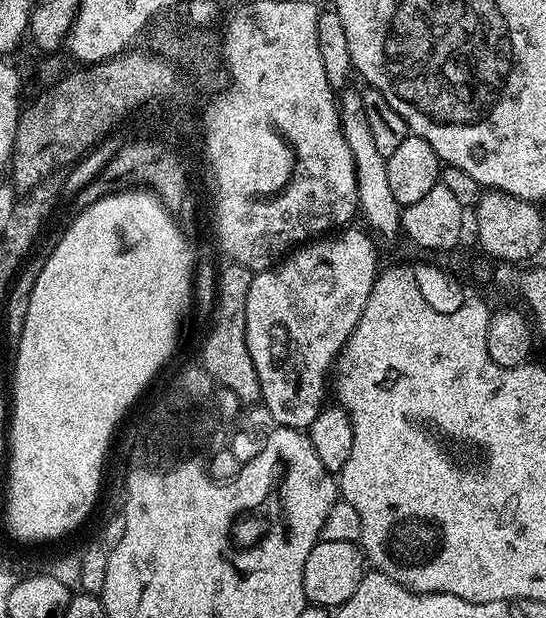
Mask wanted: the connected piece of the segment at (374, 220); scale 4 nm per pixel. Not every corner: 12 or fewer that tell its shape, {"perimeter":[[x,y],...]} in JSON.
{"perimeter":[[359,90],[339,92],[340,132],[354,157],[358,211],[369,232],[401,234]]}

